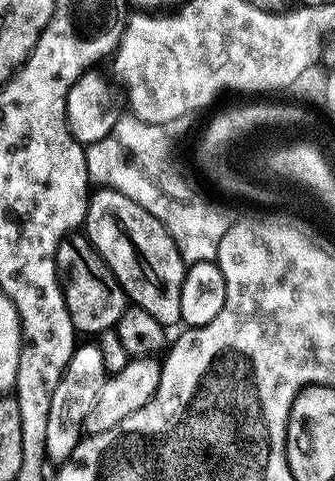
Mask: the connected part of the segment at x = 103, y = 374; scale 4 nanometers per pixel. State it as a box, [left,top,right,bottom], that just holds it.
[45,344,108,463]

